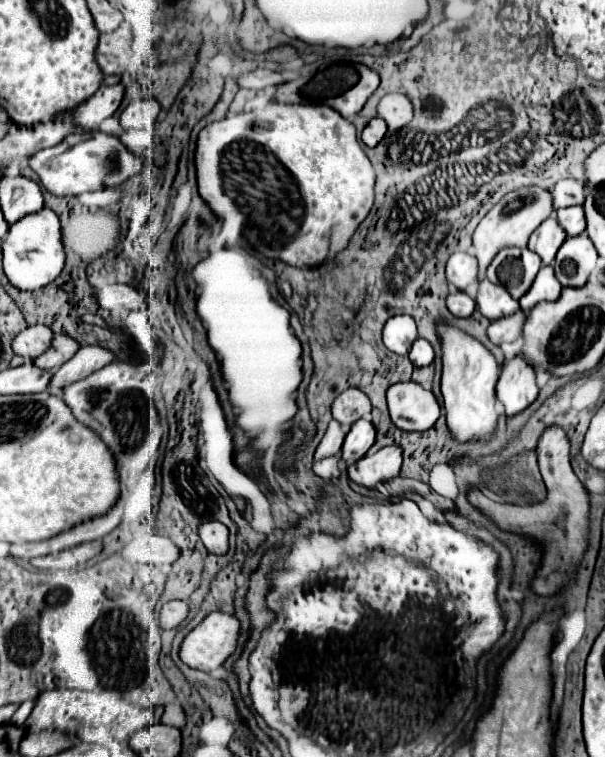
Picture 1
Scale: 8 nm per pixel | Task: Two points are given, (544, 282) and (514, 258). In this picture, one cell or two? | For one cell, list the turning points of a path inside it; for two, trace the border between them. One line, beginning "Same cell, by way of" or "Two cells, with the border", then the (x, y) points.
Two cells, with the border (518, 300), (521, 299), (521, 297), (523, 297), (523, 295), (525, 295), (527, 291), (529, 291), (542, 265)

